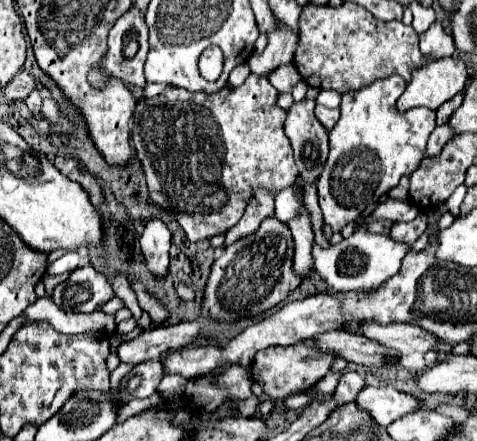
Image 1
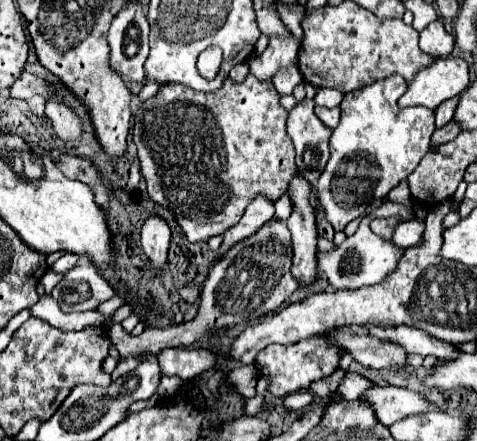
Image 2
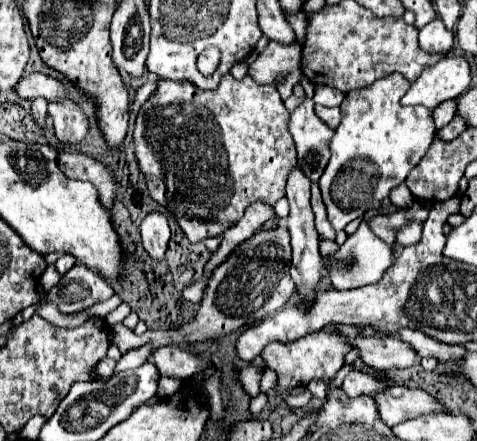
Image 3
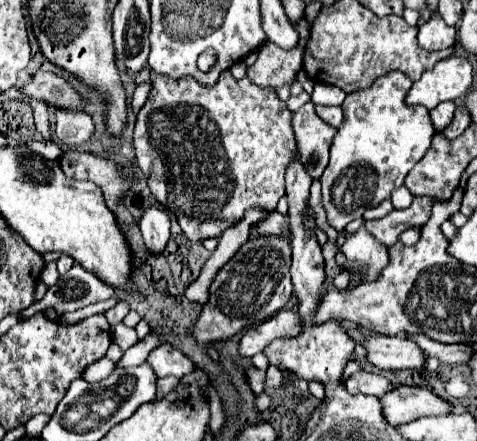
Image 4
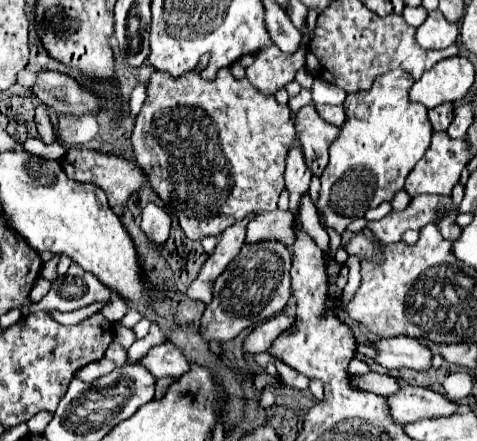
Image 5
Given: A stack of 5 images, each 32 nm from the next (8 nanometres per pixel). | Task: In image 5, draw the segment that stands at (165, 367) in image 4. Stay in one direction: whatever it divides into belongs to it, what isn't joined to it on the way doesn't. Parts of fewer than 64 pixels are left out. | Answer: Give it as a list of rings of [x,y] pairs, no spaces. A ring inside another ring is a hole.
[[[162,342],[158,346],[152,346],[144,358],[140,358],[136,364],[144,366],[154,378],[170,376],[178,378],[184,372],[188,372],[188,360],[176,348],[172,342]]]

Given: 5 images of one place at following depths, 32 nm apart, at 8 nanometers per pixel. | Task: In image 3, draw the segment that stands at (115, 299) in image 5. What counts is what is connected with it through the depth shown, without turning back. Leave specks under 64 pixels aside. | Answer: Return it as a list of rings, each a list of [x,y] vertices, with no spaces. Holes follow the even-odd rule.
[[[122,302],[115,310],[105,317],[105,321],[108,326],[120,323],[129,315],[130,311],[130,306],[126,302]]]

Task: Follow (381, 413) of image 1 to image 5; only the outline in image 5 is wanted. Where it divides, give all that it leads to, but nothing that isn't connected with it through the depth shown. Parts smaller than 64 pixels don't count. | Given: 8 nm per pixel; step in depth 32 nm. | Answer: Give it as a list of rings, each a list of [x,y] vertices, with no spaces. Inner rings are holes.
[[[402,384],[402,390],[396,396],[390,396],[388,402],[396,422],[416,422],[424,418],[452,416],[458,412],[458,404],[440,392],[410,384]]]

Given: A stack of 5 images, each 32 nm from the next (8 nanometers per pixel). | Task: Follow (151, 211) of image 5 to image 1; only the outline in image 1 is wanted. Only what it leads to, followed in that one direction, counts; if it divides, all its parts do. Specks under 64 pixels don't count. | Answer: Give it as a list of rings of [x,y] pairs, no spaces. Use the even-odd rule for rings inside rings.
[[[150,220],[144,226],[142,238],[140,238],[142,254],[146,258],[146,264],[150,272],[154,272],[158,278],[166,276],[168,270],[168,250],[170,250],[170,230],[162,220]]]

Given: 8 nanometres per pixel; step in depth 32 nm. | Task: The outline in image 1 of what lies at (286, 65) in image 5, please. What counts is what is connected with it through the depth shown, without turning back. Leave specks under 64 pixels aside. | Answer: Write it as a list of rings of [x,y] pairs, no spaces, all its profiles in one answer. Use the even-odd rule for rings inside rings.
[[[284,26],[284,32],[272,32],[272,36],[268,36],[266,50],[262,54],[250,56],[248,60],[252,74],[268,76],[278,66],[294,64],[296,46],[298,46],[298,36],[288,26]]]

